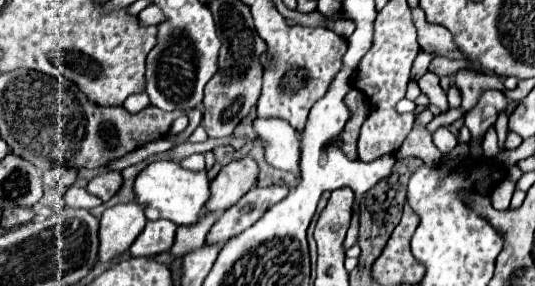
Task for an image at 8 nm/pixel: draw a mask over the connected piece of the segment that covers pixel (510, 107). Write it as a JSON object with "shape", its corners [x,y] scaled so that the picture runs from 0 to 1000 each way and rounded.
{"shape":[[[957,353],[948,367],[946,385],[940,395],[935,395],[927,427],[925,427],[925,451],[929,462],[931,479],[931,507],[935,528],[942,524],[942,497],[946,490],[950,469],[950,413],[953,395],[966,374],[970,357]]]}

